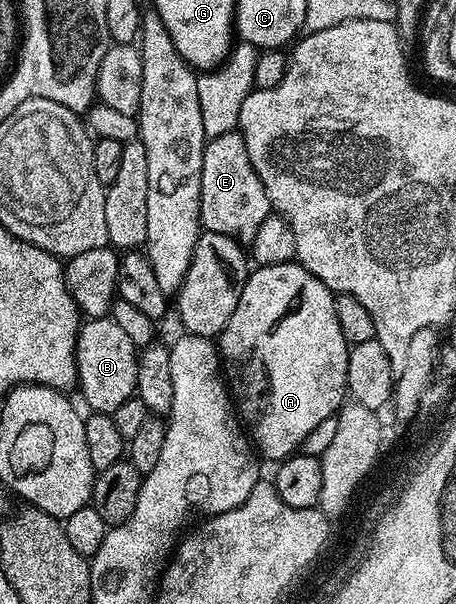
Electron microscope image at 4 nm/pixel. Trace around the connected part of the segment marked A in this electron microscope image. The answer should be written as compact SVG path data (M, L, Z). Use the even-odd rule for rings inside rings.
M298 260L261 265L248 272L241 299L237 299L237 311L233 311L229 323L219 334L217 348L237 416L254 448L262 456L264 453L271 463L292 456L313 427L338 414L348 396L349 346L345 335L341 335L341 323L337 323L335 294Z

